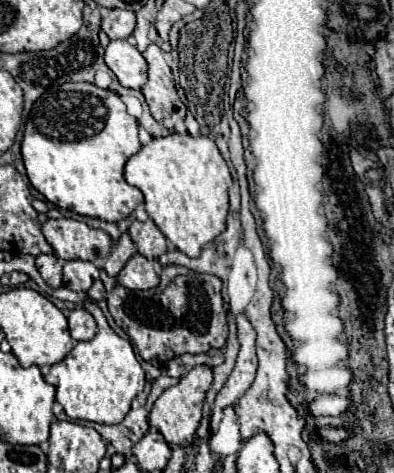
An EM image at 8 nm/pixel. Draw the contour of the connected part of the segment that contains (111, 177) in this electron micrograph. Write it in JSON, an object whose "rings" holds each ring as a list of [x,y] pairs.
{"rings":[[[68,82],[62,84],[58,92],[40,96],[32,106],[22,140],[22,158],[30,184],[54,206],[106,222],[120,222],[144,202],[142,192],[124,180],[124,164],[128,160],[126,152],[138,152],[140,148],[138,120],[128,114],[126,104],[118,94],[106,92],[90,82]]]}

